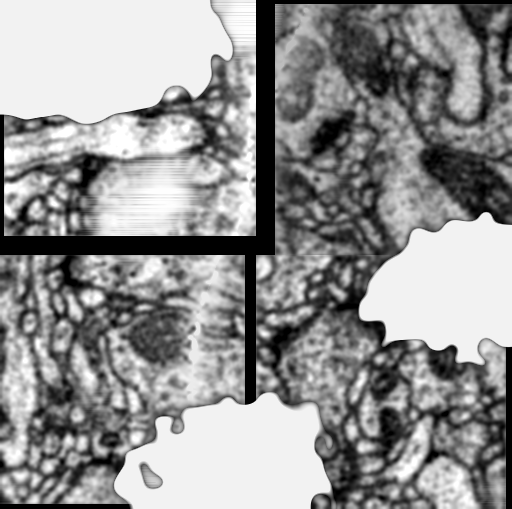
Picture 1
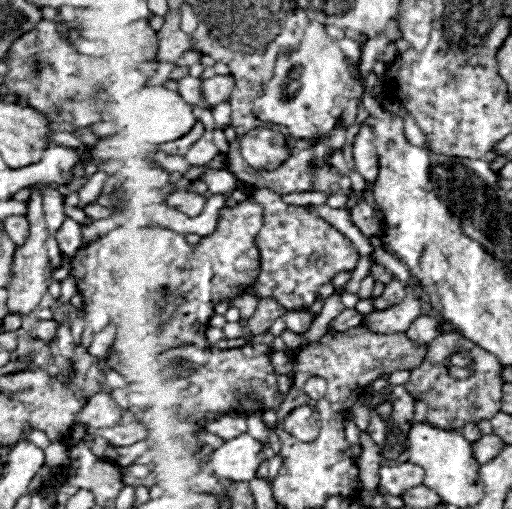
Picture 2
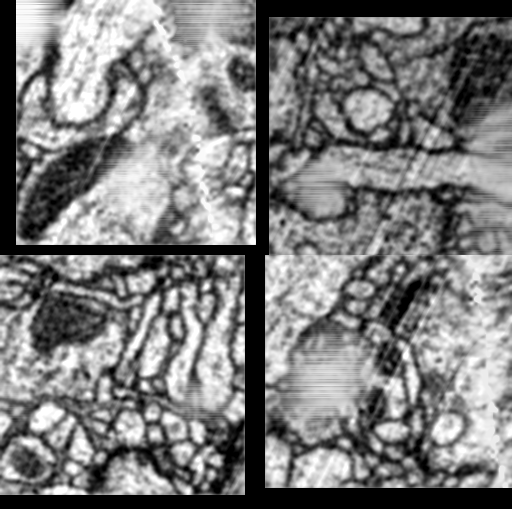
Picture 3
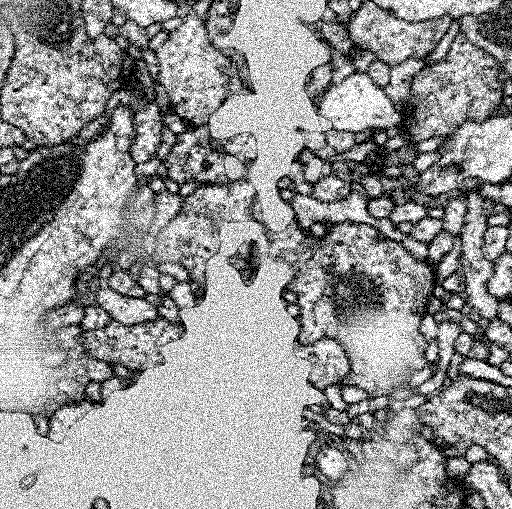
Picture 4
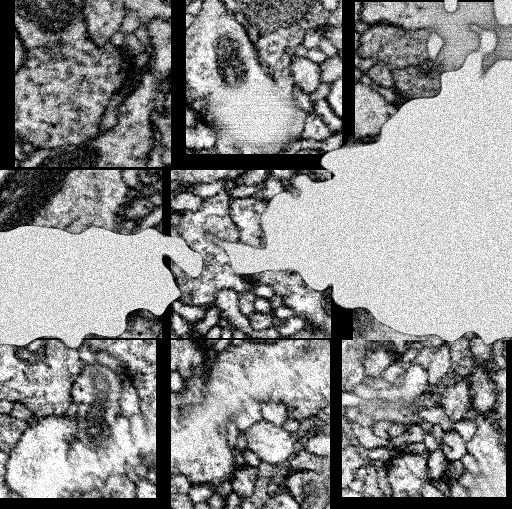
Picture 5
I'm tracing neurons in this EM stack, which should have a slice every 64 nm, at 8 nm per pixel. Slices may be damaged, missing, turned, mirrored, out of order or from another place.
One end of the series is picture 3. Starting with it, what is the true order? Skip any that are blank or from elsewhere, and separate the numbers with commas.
3, 1, 5, 2, 4

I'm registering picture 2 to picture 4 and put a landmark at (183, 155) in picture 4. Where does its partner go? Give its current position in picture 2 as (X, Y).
(330, 167)

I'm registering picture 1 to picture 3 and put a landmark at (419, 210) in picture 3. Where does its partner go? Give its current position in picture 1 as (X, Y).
(108, 179)

